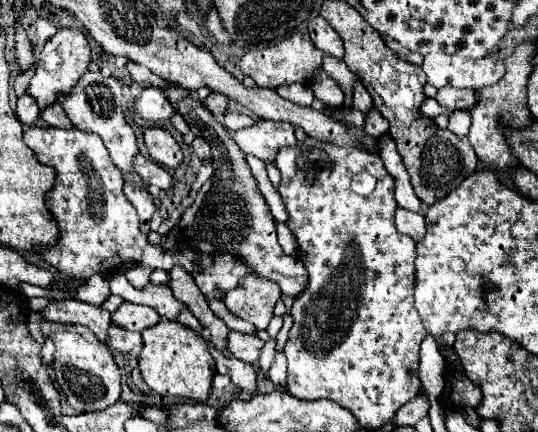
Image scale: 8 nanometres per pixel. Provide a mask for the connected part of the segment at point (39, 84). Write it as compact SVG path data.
M60 28L52 38L46 40L46 44L38 56L38 68L30 80L28 92L38 100L40 108L44 110L48 104L56 102L56 96L60 92L70 92L70 88L76 84L76 80L82 76L82 72L86 72L88 64L90 64L88 38L78 28Z

